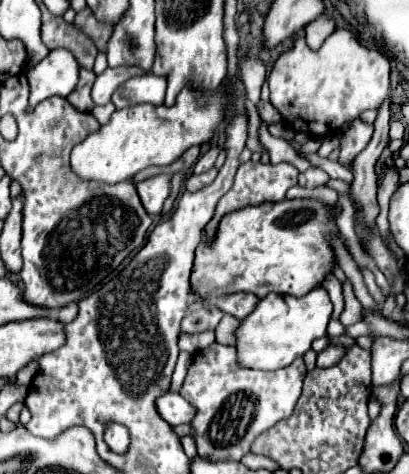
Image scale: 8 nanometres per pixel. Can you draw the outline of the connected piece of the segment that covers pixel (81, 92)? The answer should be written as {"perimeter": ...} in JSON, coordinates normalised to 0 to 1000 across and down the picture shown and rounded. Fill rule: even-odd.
{"perimeter":[[[196,146],[196,167],[186,188],[161,205],[166,217],[186,230],[186,234],[225,234],[225,209],[220,209],[220,188],[225,188],[225,171],[235,167],[230,150],[215,146]]]}

